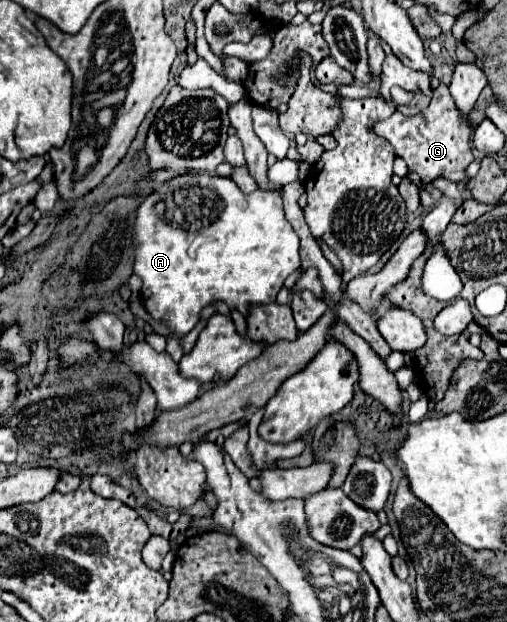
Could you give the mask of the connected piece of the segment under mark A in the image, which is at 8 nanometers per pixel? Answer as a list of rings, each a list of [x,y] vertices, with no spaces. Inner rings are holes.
[[[203,170],[173,176],[155,188],[137,208],[131,242],[135,258],[133,272],[143,280],[143,304],[155,322],[165,324],[171,330],[165,350],[176,363],[183,356],[181,340],[197,326],[203,306],[223,300],[227,306],[235,306],[245,314],[251,304],[273,302],[285,278],[299,268],[299,236],[285,218],[279,192],[255,190],[245,196],[231,178],[211,176]],[[197,234],[205,236],[207,242],[201,244],[197,256],[191,258],[187,256],[187,248]]]

